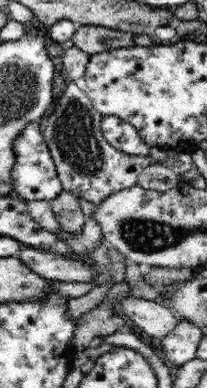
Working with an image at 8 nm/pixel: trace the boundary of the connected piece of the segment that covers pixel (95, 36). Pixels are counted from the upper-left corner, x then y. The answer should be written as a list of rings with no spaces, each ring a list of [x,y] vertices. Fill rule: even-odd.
[[[80,25],[73,34],[72,41],[77,48],[85,51],[88,55],[94,55],[117,48],[133,48],[136,45],[133,36],[137,35],[137,33],[113,30],[107,27]]]

